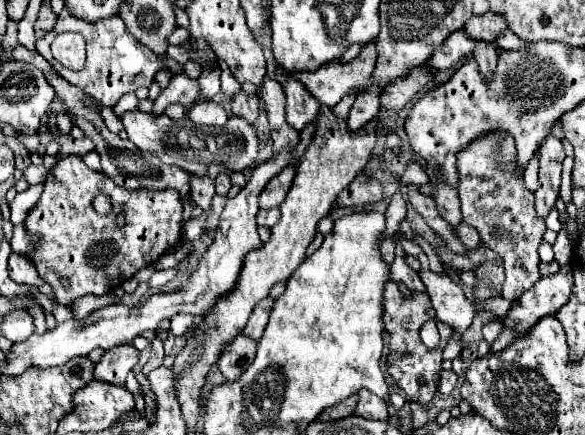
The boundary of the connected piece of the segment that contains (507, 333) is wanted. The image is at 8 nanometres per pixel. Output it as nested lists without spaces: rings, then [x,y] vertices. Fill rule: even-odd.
[[[504,328],[500,335],[497,337],[496,341],[490,346],[491,353],[497,353],[502,351],[508,345],[510,345],[514,340],[514,331],[511,328]]]

